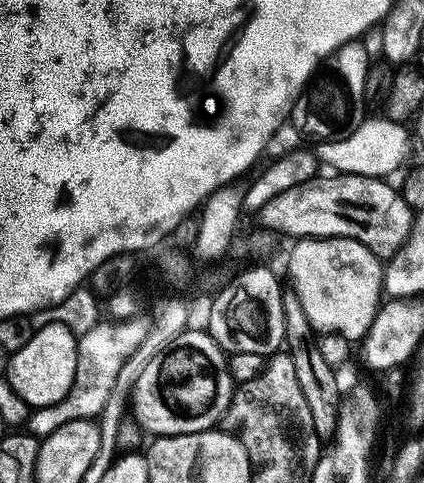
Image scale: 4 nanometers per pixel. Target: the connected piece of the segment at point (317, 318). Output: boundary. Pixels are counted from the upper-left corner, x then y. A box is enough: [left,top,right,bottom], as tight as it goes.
[289,237,385,343]

